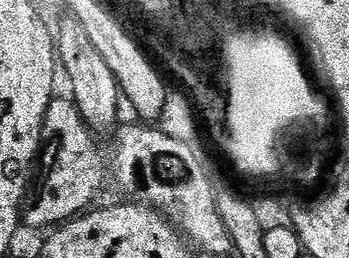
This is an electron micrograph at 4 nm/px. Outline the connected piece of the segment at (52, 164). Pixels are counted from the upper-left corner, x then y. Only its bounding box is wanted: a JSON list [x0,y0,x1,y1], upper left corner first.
[21,99,103,230]

